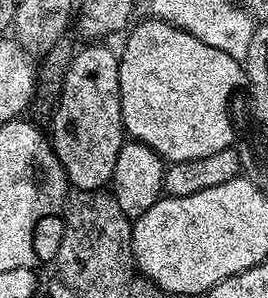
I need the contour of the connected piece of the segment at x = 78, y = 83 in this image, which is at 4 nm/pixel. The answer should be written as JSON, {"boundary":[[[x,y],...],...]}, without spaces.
{"boundary":[[[88,43],[85,49],[77,48],[55,102],[56,110],[52,113],[52,150],[58,155],[73,190],[103,190],[111,182],[118,155],[126,140],[120,102],[120,58],[115,48],[107,49],[104,45],[96,44],[100,43]]]}

